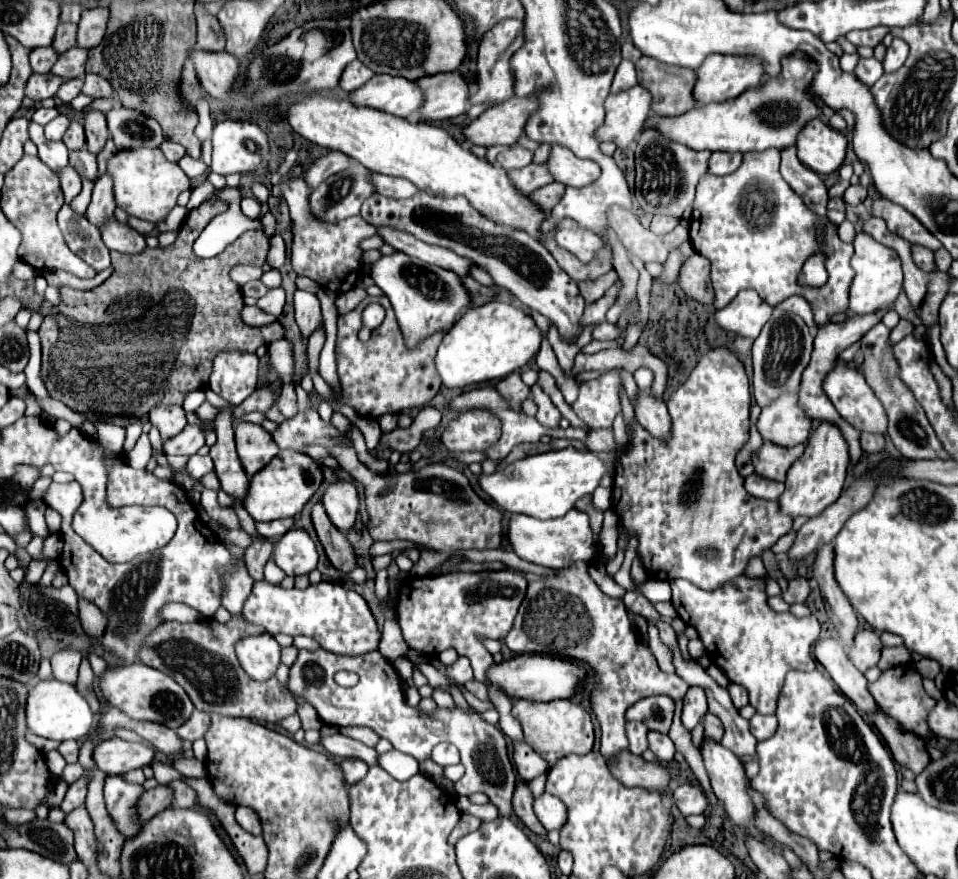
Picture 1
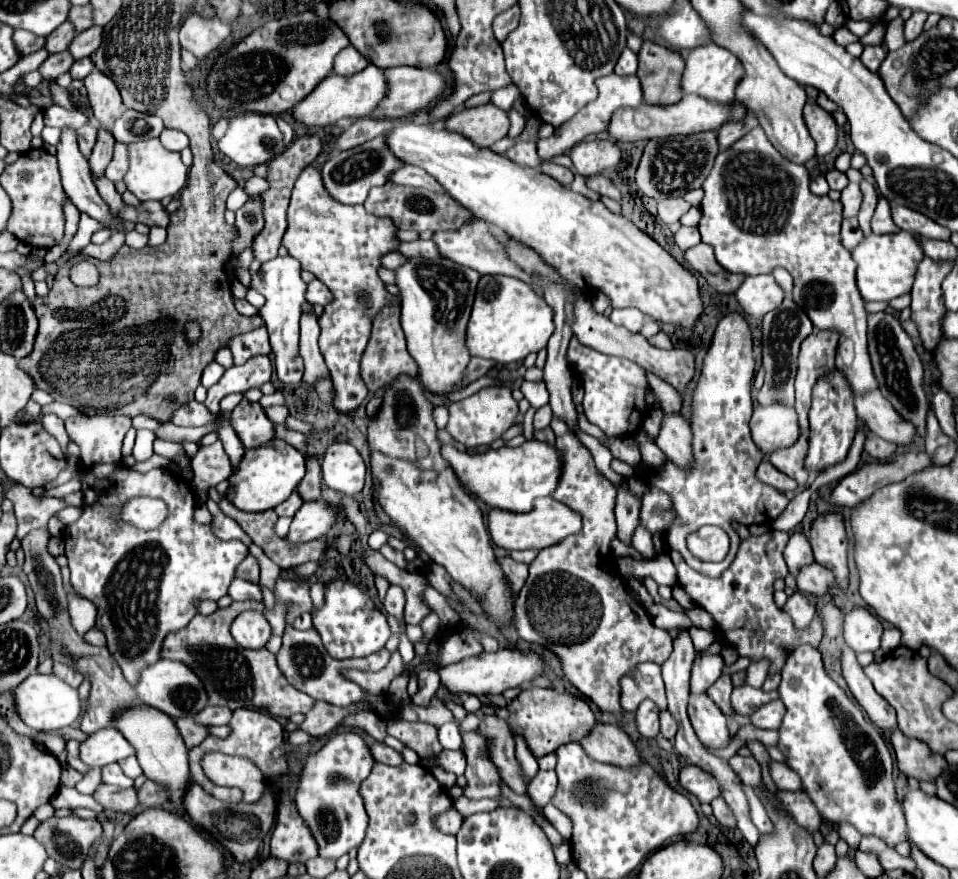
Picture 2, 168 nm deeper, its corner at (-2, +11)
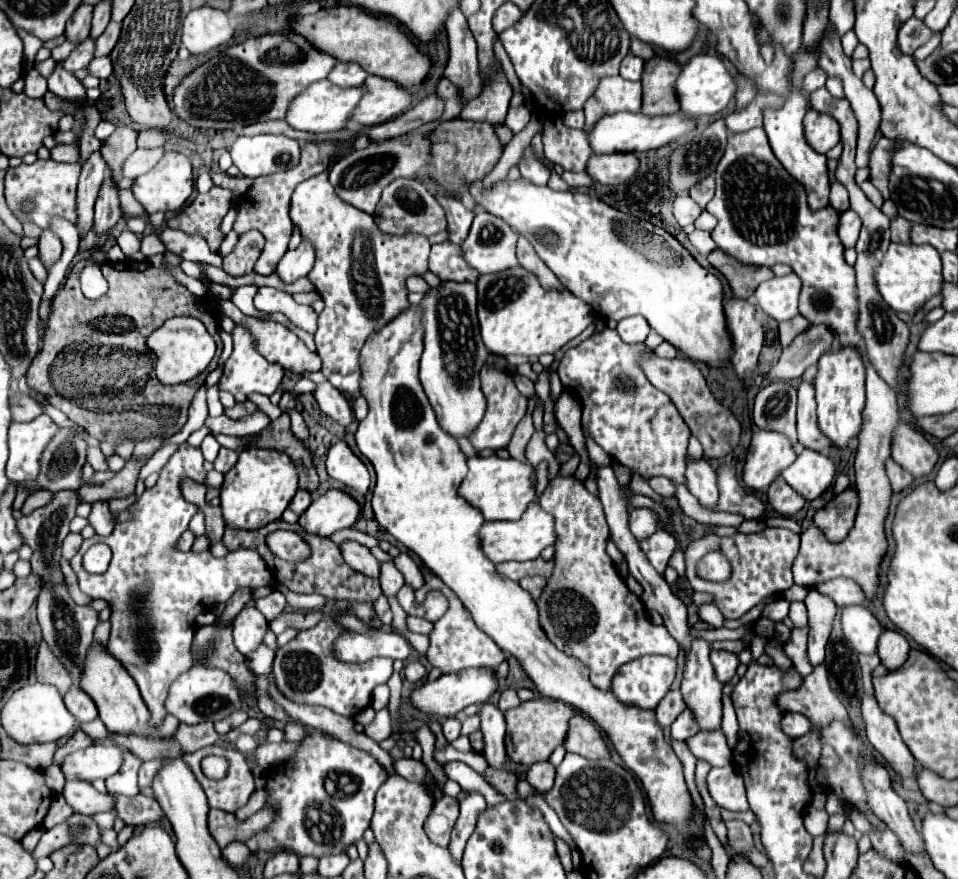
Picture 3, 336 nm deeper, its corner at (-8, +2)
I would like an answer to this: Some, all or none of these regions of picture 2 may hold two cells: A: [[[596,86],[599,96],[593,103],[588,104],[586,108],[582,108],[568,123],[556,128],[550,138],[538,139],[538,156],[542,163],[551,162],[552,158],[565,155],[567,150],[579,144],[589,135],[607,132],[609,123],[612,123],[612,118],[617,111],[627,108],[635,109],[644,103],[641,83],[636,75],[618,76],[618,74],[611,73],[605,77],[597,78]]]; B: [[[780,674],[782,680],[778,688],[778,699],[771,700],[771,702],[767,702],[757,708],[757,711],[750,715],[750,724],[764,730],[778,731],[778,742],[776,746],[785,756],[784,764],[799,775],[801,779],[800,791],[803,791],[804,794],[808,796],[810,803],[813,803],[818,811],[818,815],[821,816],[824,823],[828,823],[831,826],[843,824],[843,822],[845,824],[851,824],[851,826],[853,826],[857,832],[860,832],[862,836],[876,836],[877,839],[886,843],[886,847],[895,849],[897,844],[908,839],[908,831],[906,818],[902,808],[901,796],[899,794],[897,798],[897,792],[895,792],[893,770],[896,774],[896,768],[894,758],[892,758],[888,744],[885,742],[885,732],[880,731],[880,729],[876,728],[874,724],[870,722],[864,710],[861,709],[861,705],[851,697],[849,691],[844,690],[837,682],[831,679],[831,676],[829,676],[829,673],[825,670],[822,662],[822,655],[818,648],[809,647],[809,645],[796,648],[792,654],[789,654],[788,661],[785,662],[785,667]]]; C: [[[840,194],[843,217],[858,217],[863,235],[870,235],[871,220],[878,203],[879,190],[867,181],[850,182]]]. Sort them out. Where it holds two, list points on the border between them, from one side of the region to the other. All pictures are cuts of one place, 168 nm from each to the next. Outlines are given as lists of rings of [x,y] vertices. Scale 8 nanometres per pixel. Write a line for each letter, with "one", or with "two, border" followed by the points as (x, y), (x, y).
A: one
B: two, border (778, 699), (785, 708), (778, 730)
C: two, border (860, 183), (859, 189), (862, 197), (857, 213), (858, 216)

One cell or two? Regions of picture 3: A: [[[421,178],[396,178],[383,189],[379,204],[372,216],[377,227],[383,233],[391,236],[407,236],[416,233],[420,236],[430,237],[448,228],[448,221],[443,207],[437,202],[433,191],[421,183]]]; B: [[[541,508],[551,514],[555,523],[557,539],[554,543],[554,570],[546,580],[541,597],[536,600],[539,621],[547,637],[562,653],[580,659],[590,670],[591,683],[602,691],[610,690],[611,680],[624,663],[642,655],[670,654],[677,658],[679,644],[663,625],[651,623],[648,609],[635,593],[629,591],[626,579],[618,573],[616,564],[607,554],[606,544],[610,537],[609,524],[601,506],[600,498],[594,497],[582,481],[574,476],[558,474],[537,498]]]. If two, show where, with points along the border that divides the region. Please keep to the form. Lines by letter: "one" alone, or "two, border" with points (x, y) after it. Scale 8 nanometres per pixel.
A: one
B: one

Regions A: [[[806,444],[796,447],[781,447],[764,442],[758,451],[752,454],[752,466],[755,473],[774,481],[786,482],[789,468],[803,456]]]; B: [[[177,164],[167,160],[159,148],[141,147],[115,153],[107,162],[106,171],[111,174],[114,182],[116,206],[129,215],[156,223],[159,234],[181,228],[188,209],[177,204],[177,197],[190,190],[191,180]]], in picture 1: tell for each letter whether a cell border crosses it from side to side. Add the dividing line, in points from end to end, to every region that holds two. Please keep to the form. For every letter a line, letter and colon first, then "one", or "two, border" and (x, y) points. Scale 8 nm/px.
A: one
B: two, border (177, 205), (165, 218), (156, 223)

